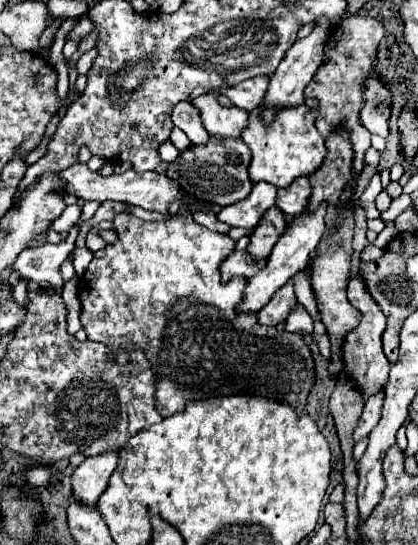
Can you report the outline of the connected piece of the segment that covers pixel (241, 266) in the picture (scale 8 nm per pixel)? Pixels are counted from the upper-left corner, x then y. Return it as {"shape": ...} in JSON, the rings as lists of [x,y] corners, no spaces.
{"shape":[[[233,251],[221,265],[221,283],[229,283],[233,277],[245,277],[245,269],[247,269],[247,263],[245,261],[253,261],[255,265],[259,265],[259,269],[263,269],[263,263],[265,259],[255,259],[251,257],[247,251]]]}

